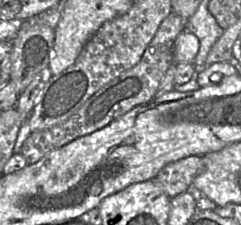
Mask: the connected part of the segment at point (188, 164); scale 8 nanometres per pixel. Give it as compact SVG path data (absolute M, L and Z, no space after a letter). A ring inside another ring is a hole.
M191 155L167 164L153 180L173 198L186 192L204 169L204 156Z

